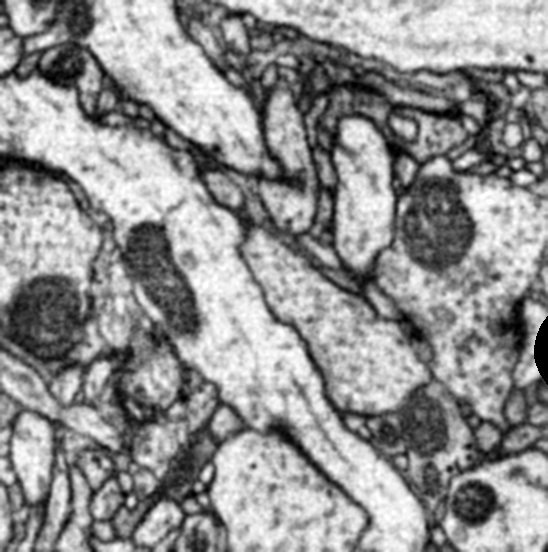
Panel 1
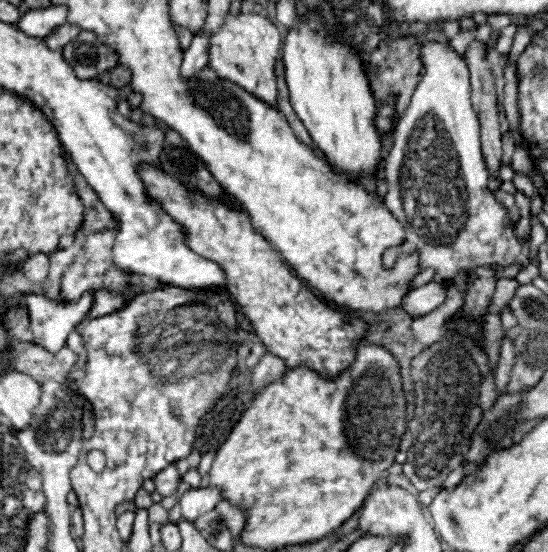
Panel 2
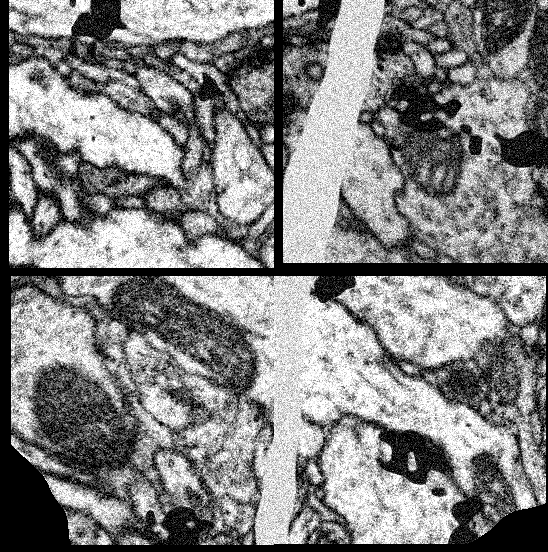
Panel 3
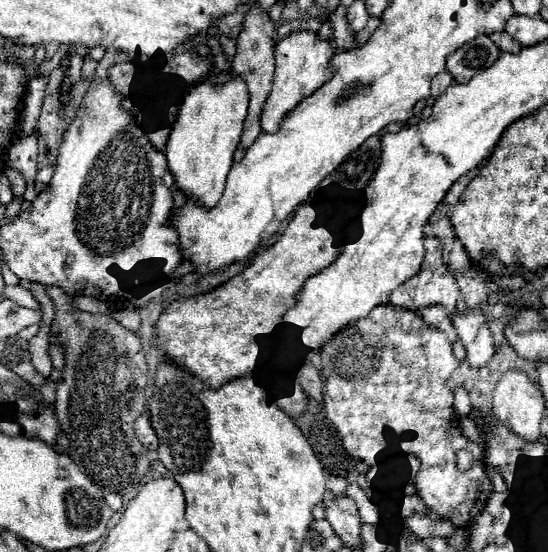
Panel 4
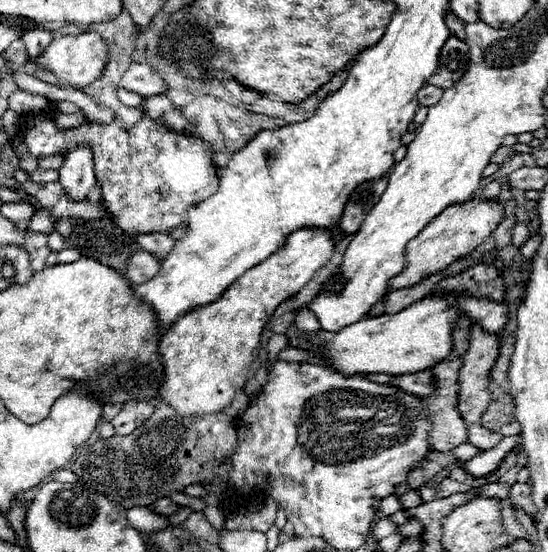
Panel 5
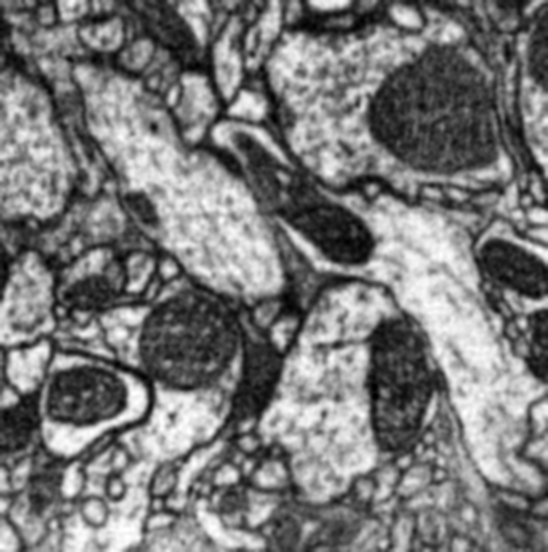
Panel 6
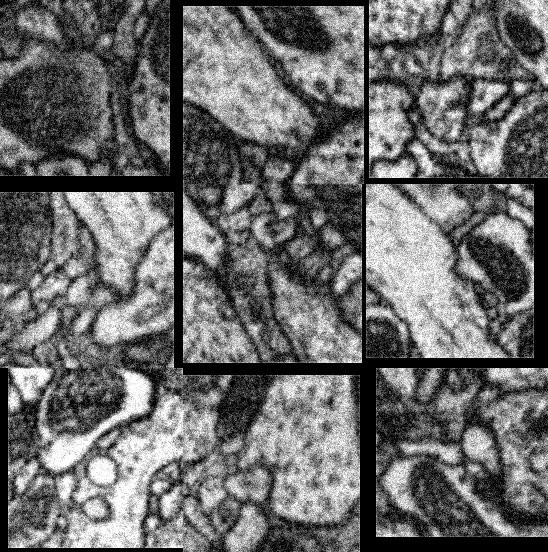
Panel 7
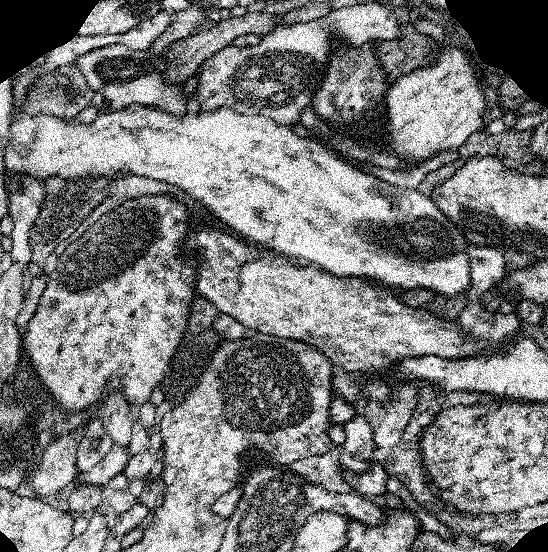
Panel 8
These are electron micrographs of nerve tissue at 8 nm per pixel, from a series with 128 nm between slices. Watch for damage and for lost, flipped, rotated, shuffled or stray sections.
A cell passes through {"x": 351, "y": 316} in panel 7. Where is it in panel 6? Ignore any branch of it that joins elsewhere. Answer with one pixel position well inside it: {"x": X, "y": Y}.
{"x": 199, "y": 108}

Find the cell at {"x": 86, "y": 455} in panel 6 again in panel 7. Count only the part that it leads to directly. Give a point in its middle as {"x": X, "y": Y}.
{"x": 66, "y": 482}

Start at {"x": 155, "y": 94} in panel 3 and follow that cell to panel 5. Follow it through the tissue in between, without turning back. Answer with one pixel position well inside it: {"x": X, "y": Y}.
{"x": 533, "y": 177}

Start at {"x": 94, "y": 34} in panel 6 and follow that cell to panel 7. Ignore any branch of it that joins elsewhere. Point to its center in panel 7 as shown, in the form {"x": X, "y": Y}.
{"x": 270, "y": 233}

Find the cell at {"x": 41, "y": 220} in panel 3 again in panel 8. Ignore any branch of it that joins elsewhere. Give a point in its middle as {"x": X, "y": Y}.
{"x": 529, "y": 311}

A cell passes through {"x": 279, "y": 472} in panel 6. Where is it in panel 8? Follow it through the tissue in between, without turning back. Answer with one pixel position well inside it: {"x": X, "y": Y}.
{"x": 114, "y": 414}

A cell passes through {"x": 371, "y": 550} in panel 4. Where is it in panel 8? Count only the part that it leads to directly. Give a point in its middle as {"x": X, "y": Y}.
{"x": 79, "y": 499}

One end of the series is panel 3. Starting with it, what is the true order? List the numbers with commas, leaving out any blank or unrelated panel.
3, 1, 5, 4, 2, 8, 7, 6

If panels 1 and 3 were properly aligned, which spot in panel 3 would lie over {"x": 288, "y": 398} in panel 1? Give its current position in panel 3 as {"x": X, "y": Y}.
{"x": 352, "y": 369}

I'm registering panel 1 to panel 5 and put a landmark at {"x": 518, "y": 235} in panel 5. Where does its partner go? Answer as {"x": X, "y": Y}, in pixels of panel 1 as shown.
{"x": 284, "y": 35}

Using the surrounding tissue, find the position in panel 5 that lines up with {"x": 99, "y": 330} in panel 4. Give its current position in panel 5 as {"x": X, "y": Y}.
{"x": 235, "y": 445}

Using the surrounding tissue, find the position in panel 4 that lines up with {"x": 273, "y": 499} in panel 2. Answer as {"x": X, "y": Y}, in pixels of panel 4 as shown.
{"x": 264, "y": 511}

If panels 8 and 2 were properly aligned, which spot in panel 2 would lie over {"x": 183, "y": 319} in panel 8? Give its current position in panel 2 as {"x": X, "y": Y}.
{"x": 278, "y": 381}

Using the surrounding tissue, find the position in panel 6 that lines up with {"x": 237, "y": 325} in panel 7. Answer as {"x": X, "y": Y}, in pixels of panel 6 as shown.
{"x": 58, "y": 146}

